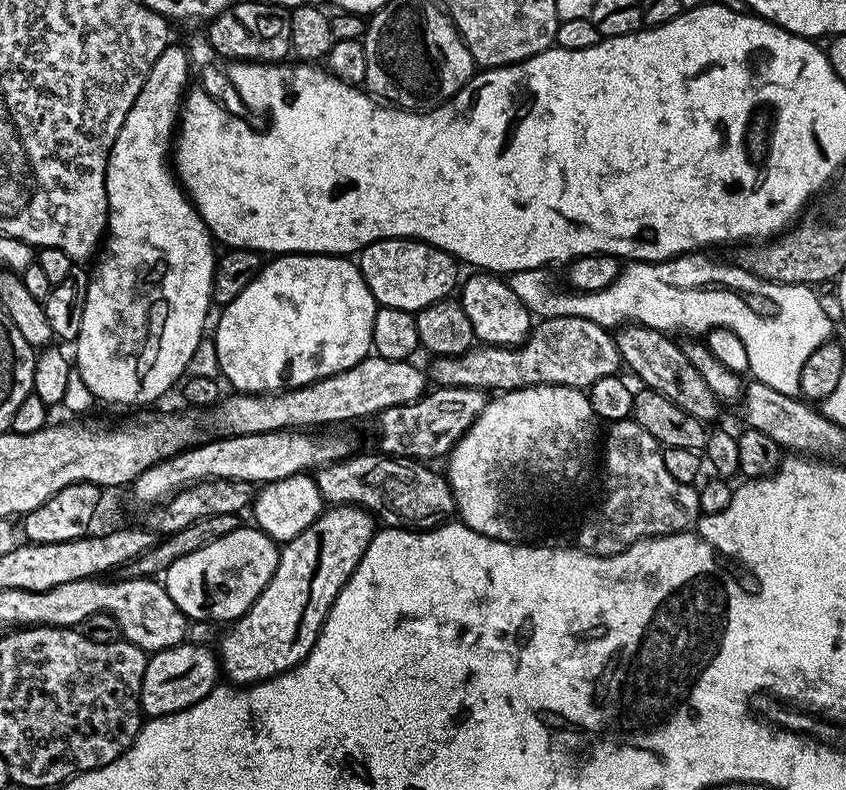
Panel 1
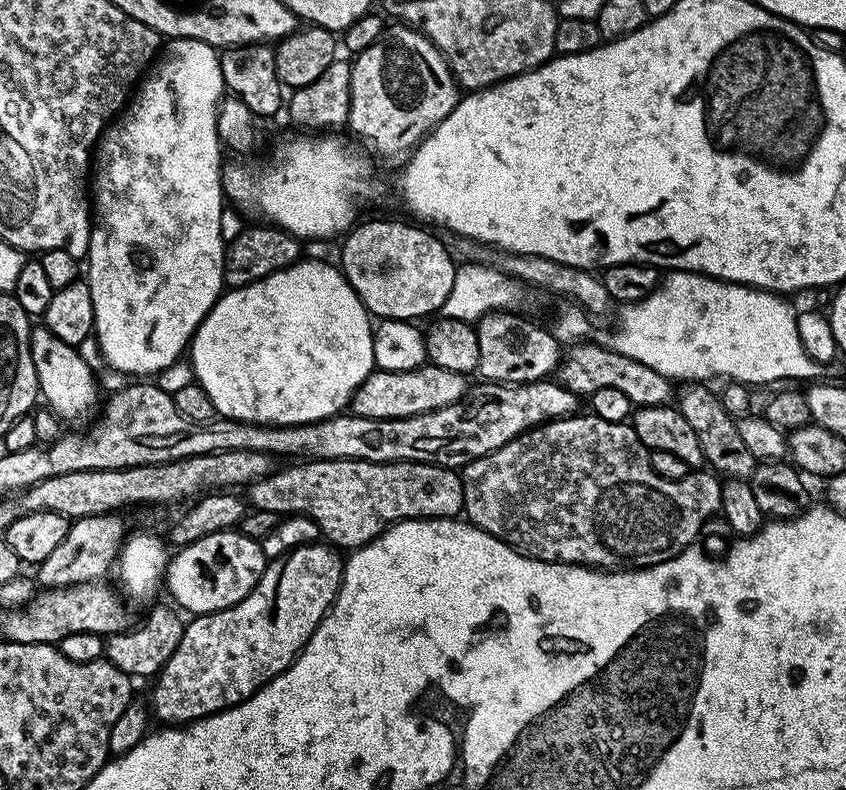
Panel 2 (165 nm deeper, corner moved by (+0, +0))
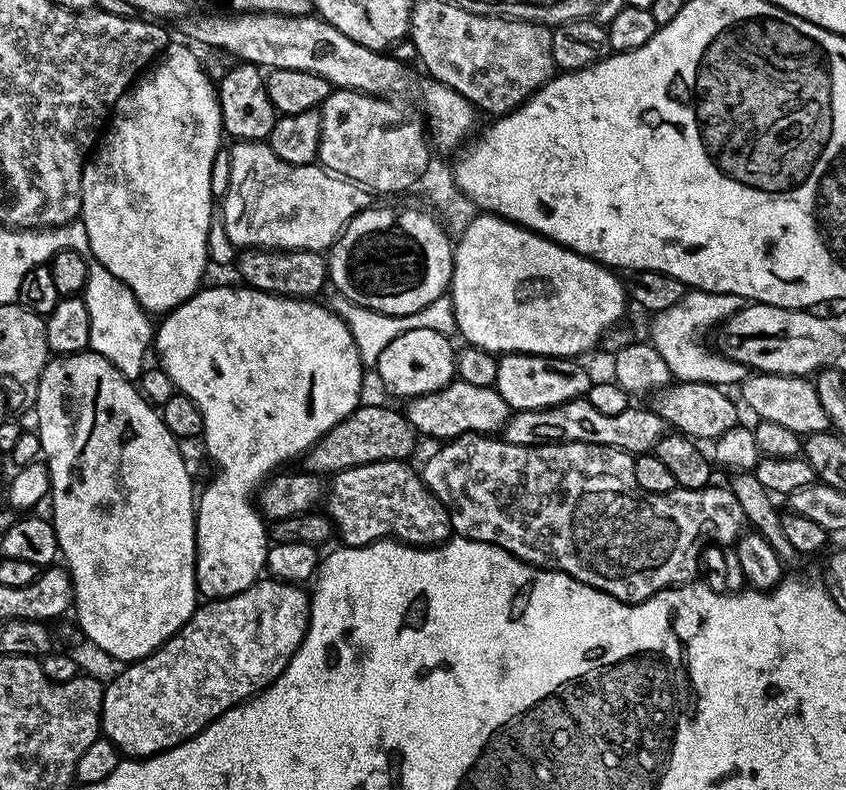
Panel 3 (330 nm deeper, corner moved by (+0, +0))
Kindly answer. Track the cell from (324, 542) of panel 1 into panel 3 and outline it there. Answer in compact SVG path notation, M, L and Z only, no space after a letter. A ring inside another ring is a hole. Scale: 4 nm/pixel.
M261 578L233 596L221 596L201 603L179 630L148 656L131 661L121 676L107 681L100 715L103 735L128 758L157 756L197 736L226 710L251 700L273 684L300 649L308 632L309 593L298 584Z

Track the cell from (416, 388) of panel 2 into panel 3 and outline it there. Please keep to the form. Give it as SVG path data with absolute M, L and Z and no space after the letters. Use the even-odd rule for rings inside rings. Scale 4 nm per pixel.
M453 379L442 390L411 397L407 401L406 415L410 426L421 437L433 436L436 442L447 442L468 432L496 434L508 423L508 403L496 393L495 387L470 386L470 382Z

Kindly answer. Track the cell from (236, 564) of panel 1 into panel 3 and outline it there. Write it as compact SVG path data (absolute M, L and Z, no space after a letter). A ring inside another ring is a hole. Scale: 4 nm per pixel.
M239 286L240 288L208 288L201 287L186 302L182 302L173 312L167 313L164 320L154 332L154 352L160 355L158 361L162 368L172 380L173 385L183 395L188 396L202 410L202 422L204 423L204 434L202 443L208 451L208 456L220 467L220 473L208 484L208 489L198 496L198 507L196 510L196 586L199 595L204 598L219 598L221 596L233 596L261 579L266 568L268 559L268 546L270 543L270 532L266 527L266 521L260 515L257 505L254 503L254 493L260 485L273 475L287 460L303 457L304 453L326 435L331 428L342 418L355 410L361 403L360 383L364 380L365 369L360 362L358 346L341 316L336 315L331 307L324 308L312 298L293 298L290 296L272 296L269 292L260 292L256 288Z

